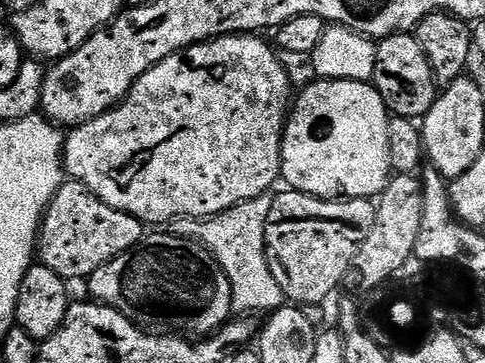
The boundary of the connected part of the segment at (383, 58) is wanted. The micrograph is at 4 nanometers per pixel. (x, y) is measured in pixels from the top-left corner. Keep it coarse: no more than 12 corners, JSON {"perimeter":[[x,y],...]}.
{"perimeter":[[413,33],[377,43],[371,82],[398,119],[420,120],[439,94]]}

